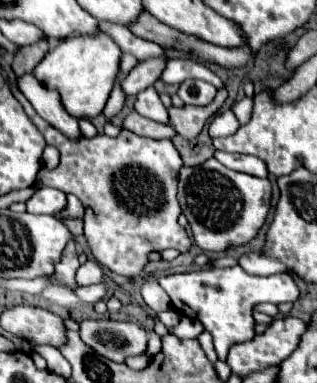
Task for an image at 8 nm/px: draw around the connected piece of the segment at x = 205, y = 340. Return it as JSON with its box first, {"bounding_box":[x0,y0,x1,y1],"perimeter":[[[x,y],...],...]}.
{"bounding_box":[196,330,218,362],"perimeter":[[[204,330],[204,332],[202,332],[202,334],[200,334],[196,340],[200,342],[200,346],[202,346],[202,350],[206,352],[208,360],[210,360],[210,362],[216,362],[218,358],[216,358],[216,352],[214,352],[214,346],[212,346],[212,336],[210,336],[210,334]]]}

